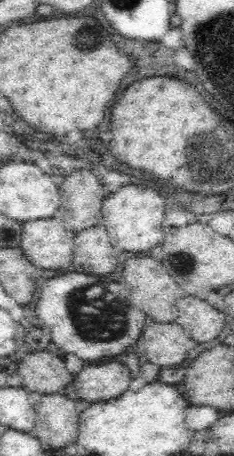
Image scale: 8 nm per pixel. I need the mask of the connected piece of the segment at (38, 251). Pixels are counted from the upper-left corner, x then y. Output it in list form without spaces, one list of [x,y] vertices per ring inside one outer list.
[[[58,217],[23,222],[20,249],[40,269],[64,269],[72,263],[72,235]]]

